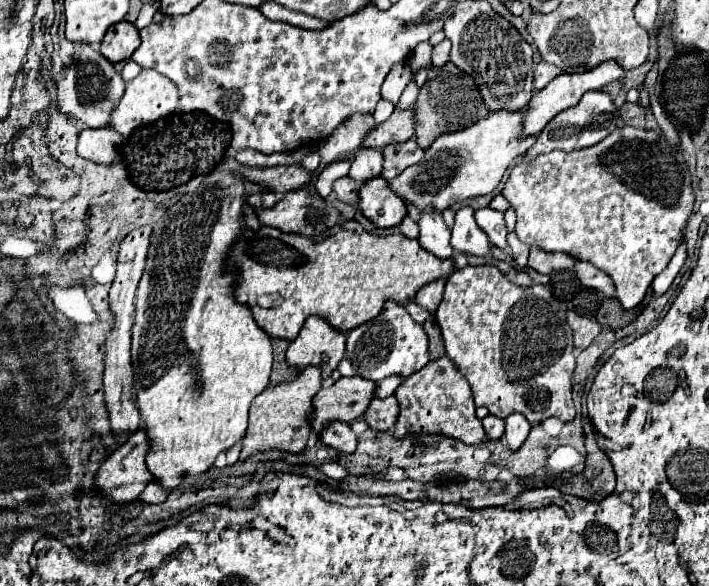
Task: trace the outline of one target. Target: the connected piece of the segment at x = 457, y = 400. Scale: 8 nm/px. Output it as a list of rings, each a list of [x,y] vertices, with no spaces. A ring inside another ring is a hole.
[[[447,355],[425,365],[425,369],[409,377],[409,381],[403,381],[395,391],[395,397],[399,401],[399,417],[393,429],[393,437],[397,439],[403,439],[409,433],[431,433],[459,439],[465,445],[477,445],[485,441],[485,429],[475,417],[471,385]]]

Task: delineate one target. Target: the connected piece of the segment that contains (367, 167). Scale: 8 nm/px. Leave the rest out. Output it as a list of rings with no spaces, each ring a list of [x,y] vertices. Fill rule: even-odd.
[[[361,149],[349,169],[349,177],[357,183],[367,183],[369,179],[375,179],[381,175],[383,167],[383,157],[381,151],[371,151],[371,149]]]

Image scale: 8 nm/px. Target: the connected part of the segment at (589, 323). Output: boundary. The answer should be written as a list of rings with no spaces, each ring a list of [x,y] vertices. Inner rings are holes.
[[[573,311],[567,313],[567,321],[569,321],[569,325],[571,325],[573,333],[575,333],[575,347],[577,347],[577,349],[589,347],[589,345],[593,343],[593,339],[595,339],[595,337],[599,335],[599,331],[601,331],[601,327],[599,327],[597,321],[587,319],[587,317],[581,317],[581,315],[573,313]]]

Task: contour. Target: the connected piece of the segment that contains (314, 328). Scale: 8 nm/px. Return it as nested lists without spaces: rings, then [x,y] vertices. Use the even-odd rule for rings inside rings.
[[[309,317],[301,333],[287,349],[287,363],[303,371],[309,365],[321,369],[321,377],[327,379],[337,369],[339,361],[345,355],[345,335],[329,329],[325,321]]]

